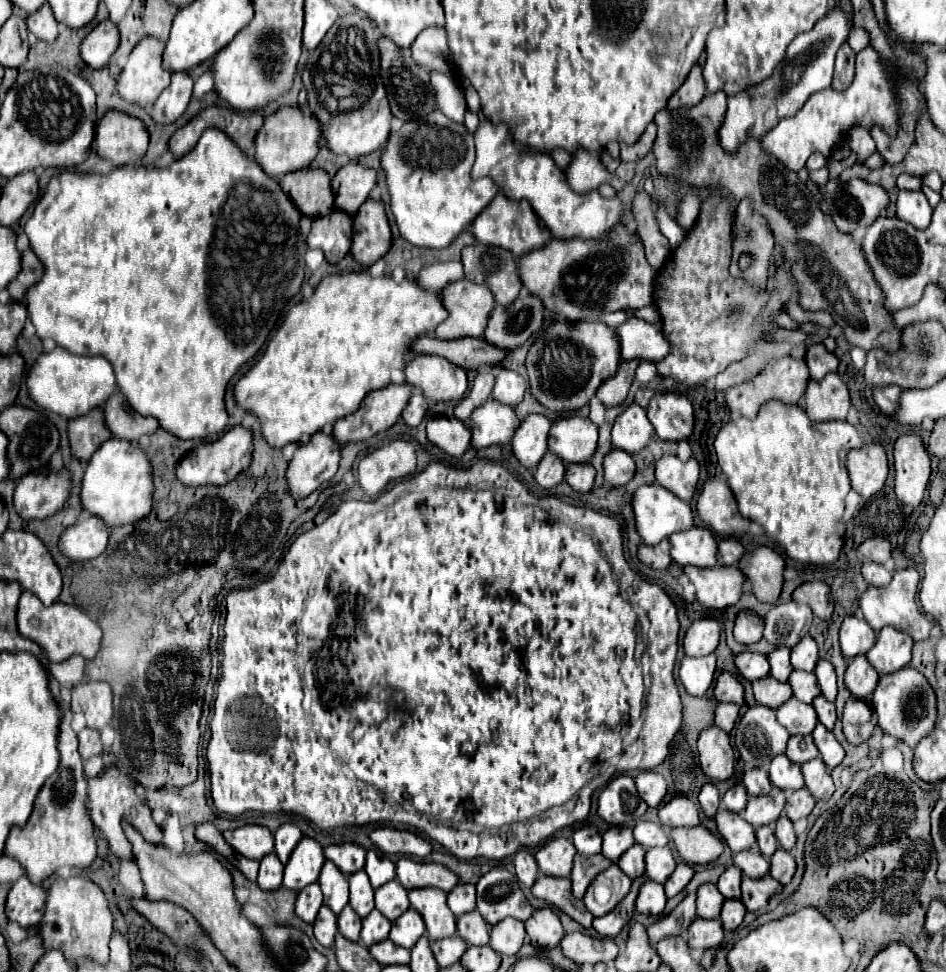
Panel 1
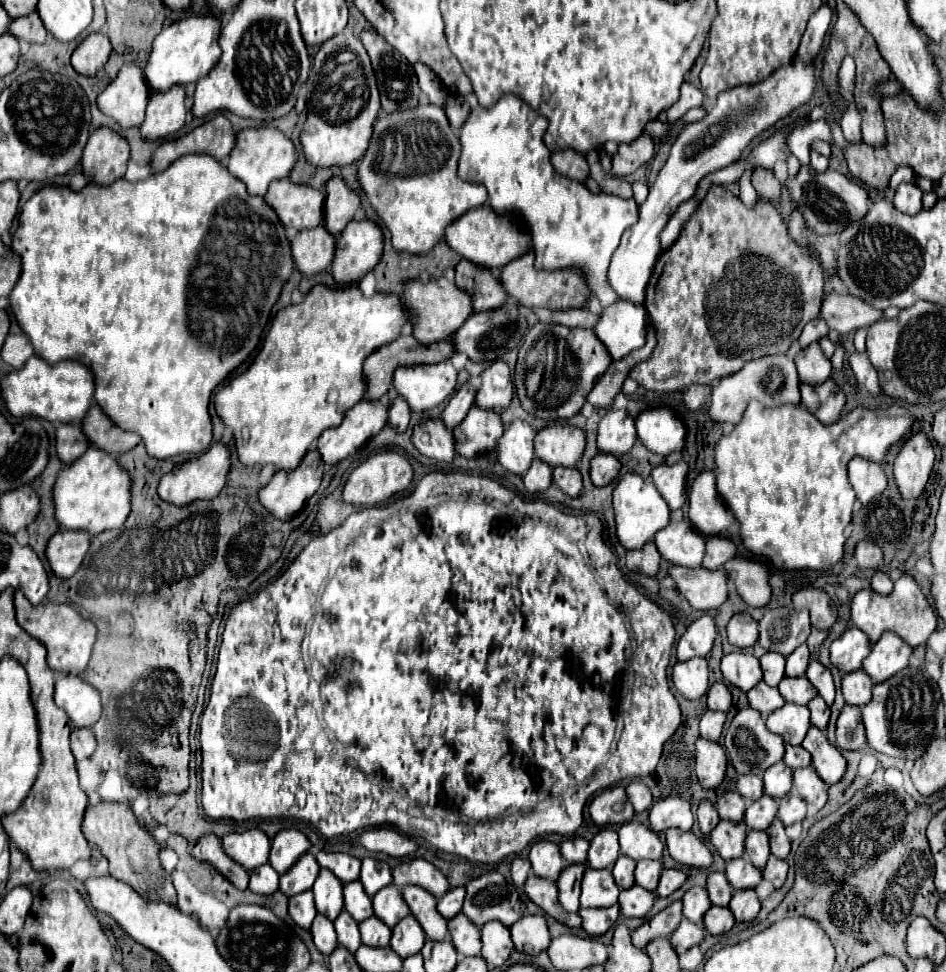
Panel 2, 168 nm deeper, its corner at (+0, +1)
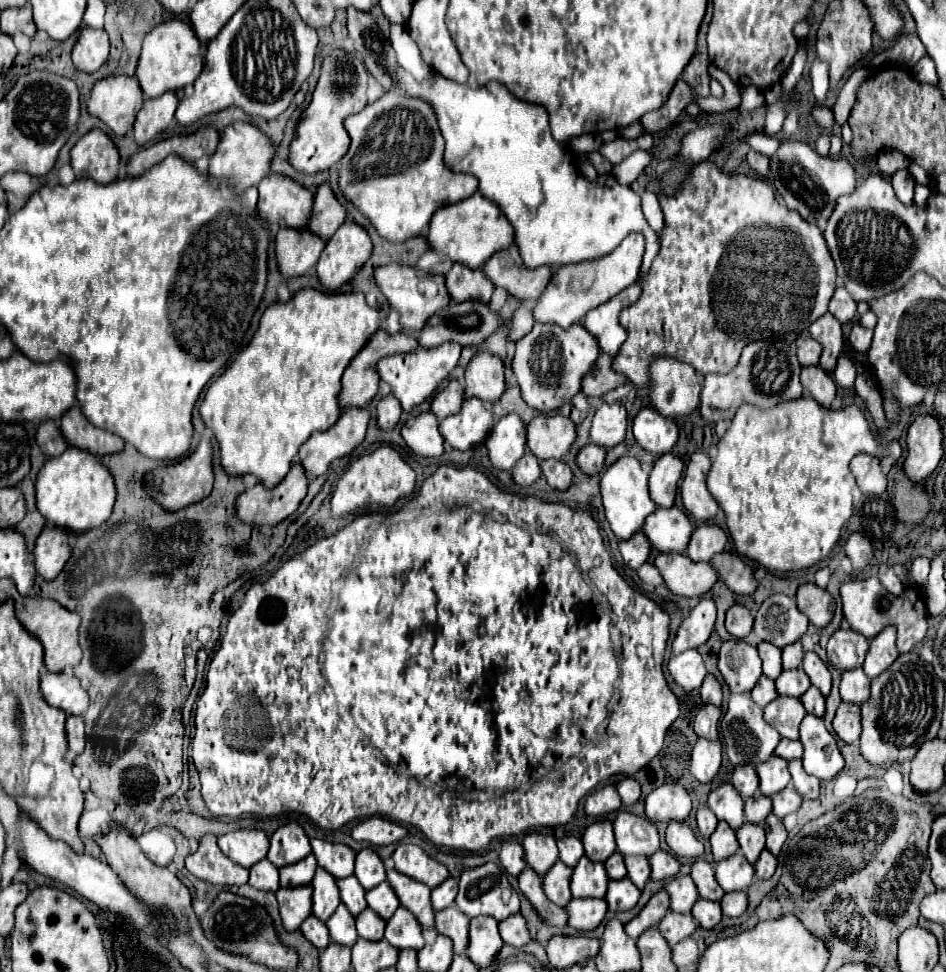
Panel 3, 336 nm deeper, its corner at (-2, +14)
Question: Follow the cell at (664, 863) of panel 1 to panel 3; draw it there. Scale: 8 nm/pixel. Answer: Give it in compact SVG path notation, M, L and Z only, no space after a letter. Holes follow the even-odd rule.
M626 856L624 864L626 864L626 872L628 872L626 876L634 882L634 886L638 886L642 890L646 880L650 878L648 858L646 856Z

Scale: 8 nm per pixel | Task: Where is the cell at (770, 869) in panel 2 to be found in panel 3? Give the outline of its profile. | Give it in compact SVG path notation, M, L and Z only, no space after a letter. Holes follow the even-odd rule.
M764 850L762 854L760 854L760 858L758 858L758 862L754 864L754 870L756 870L756 878L760 878L760 880L766 880L766 878L770 878L772 874L774 874L774 870L776 870L776 856L772 856L768 850Z

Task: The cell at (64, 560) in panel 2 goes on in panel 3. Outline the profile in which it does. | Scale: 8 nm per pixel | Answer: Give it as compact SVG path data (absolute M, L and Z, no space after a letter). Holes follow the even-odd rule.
M46 526L40 536L36 538L34 544L34 564L36 564L36 572L44 578L44 580L54 580L60 570L64 568L64 564L68 562L68 558L72 556L72 548L66 542L68 540L68 532L62 528L54 528L54 526Z

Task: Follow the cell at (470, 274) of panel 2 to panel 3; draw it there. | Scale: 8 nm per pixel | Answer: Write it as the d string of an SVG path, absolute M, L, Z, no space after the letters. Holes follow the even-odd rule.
M454 264L446 274L446 288L452 302L466 302L468 298L488 302L494 292L494 284L484 276L482 270L470 270L462 264Z

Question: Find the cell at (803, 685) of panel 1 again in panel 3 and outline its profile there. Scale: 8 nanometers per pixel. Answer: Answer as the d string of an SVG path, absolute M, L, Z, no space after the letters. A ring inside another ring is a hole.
M802 668L784 670L776 678L776 690L778 690L780 696L796 696L796 698L800 698L808 688L810 688L810 680L808 680L808 676L804 674Z

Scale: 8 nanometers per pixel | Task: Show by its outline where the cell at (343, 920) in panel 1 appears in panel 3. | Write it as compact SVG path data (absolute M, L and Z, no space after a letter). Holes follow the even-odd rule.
M340 904L332 918L326 922L330 930L330 940L340 946L354 946L358 940L358 932L354 926L354 916Z

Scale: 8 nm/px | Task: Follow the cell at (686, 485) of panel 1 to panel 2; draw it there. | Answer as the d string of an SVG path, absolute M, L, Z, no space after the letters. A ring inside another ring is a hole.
M678 461L674 465L662 463L652 471L654 485L662 493L672 511L680 509L686 503L686 477L688 465L684 461Z

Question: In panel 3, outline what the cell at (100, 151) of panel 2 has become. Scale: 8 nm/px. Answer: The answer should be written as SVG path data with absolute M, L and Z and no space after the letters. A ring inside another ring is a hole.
M90 130L72 148L70 164L76 178L92 178L98 184L110 184L118 176L120 156L102 130Z

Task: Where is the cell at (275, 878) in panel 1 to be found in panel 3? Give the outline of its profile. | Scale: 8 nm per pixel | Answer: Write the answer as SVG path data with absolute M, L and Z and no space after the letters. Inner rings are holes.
M266 858L256 862L250 868L248 884L252 888L256 888L256 890L272 890L272 892L276 892L280 888L280 884L278 884L278 868L272 866L272 862L268 862Z

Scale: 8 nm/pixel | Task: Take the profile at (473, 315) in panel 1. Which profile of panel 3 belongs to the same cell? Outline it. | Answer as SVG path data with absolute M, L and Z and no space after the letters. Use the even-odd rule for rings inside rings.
M388 264L380 266L374 270L374 282L388 300L390 310L396 310L400 314L400 326L402 328L412 328L412 330L422 330L426 320L436 312L442 310L444 306L450 304L450 294L446 292L444 286L444 276L440 274L430 274L430 272L420 272L412 266L400 266L400 264Z

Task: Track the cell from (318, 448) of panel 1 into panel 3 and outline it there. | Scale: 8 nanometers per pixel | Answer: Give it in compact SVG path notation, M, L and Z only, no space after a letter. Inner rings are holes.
M294 464L286 478L272 490L266 490L262 484L242 492L236 498L236 516L244 524L252 526L274 526L286 520L306 496L308 480L304 468Z

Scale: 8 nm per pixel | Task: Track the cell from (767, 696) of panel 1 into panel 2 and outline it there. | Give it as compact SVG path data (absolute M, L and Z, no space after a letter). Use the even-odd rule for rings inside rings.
M760 681L748 691L748 703L756 711L762 711L762 715L770 715L772 711L780 709L786 701L780 697L780 691L776 687L770 687L764 681Z

